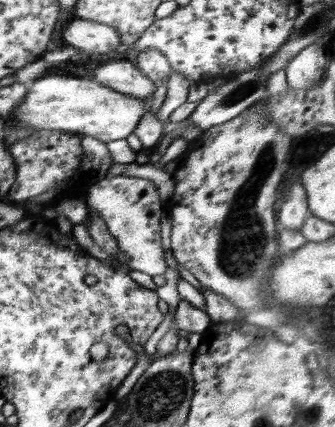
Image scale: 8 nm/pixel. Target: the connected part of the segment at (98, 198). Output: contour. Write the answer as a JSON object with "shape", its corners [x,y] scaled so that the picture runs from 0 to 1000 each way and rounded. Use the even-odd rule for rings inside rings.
{"shape":[[[379,410],[313,415],[251,450],[251,466],[263,487],[296,496],[296,511],[349,560],[355,597],[340,602],[343,614],[445,646],[493,642],[496,618],[478,548],[487,475],[457,426]]]}

